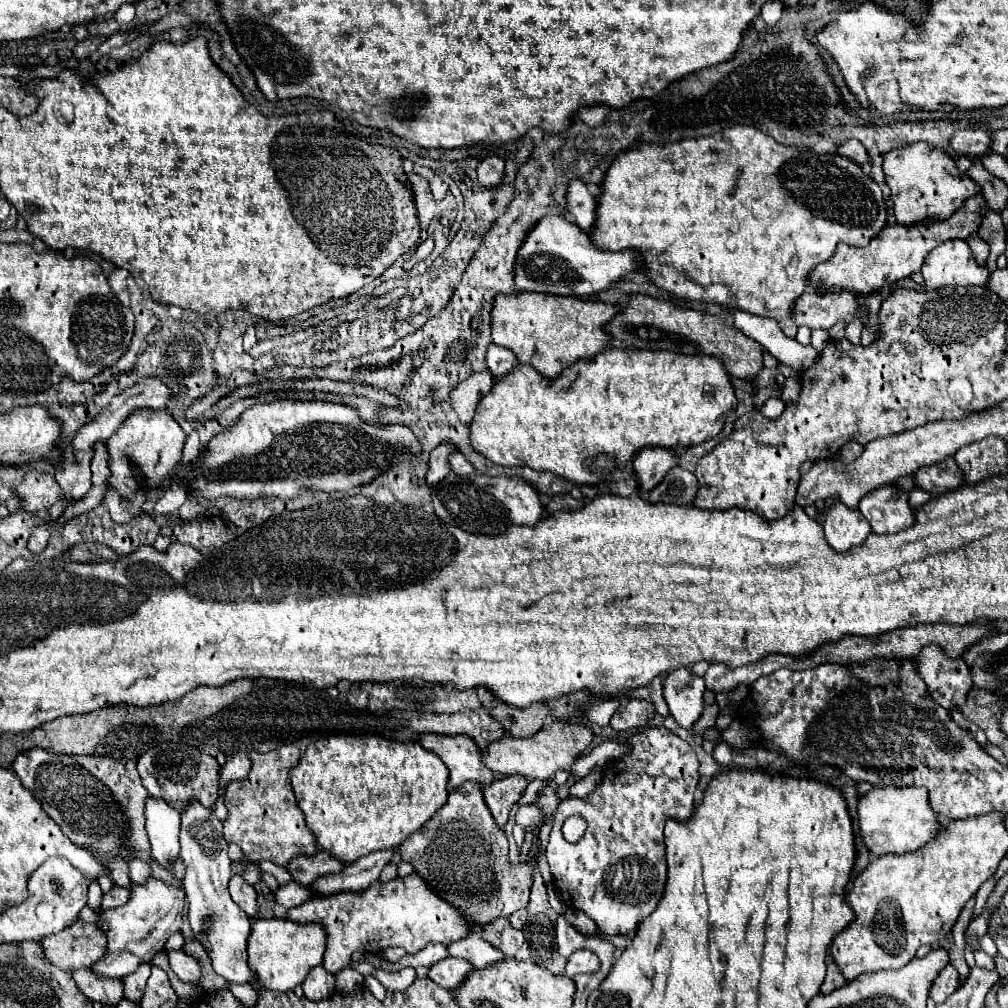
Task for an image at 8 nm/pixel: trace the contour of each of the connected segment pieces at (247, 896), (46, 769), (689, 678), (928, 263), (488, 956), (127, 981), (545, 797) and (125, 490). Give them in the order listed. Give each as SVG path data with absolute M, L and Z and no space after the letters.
M232 875L230 877L230 883L228 883L228 891L230 891L230 897L234 899L234 903L248 915L248 917L254 917L256 915L256 891L250 883L246 883L240 875Z
M34 747L20 753L12 763L12 769L20 777L22 787L42 803L48 817L60 825L62 833L76 845L90 847L98 855L110 853L126 857L126 851L120 845L124 825L118 807L114 805L108 789L88 771L84 771L72 755L58 755Z
M678 667L666 673L662 685L672 717L680 727L692 729L692 723L700 717L704 707L704 679L696 677L690 667Z
M951 239L935 247L925 258L921 273L926 289L936 289L942 285L986 285L990 279L988 267L974 259L963 239Z
M472 933L472 935L468 935L468 939L462 939L462 941L448 945L448 951L452 957L468 959L476 969L482 969L482 967L486 969L486 967L496 965L498 961L506 959L506 955L500 949L490 945L478 933Z
M144 965L144 967L138 967L136 973L124 977L124 997L130 999L130 1001L136 1001L140 1003L142 997L144 997L144 987L146 987L146 981L150 977L150 965Z
M548 785L548 787L542 791L542 795L538 797L536 805L540 805L540 807L544 809L544 815L546 815L546 817L556 809L558 801L556 801L556 793L554 793L554 787L552 787L552 785Z
M136 409L124 419L124 423L116 429L116 433L106 441L110 453L110 485L124 497L134 497L138 493L138 485L130 471L130 463L138 467L148 485L158 485L182 459L182 449L186 443L186 433L170 415L170 411L162 409Z

